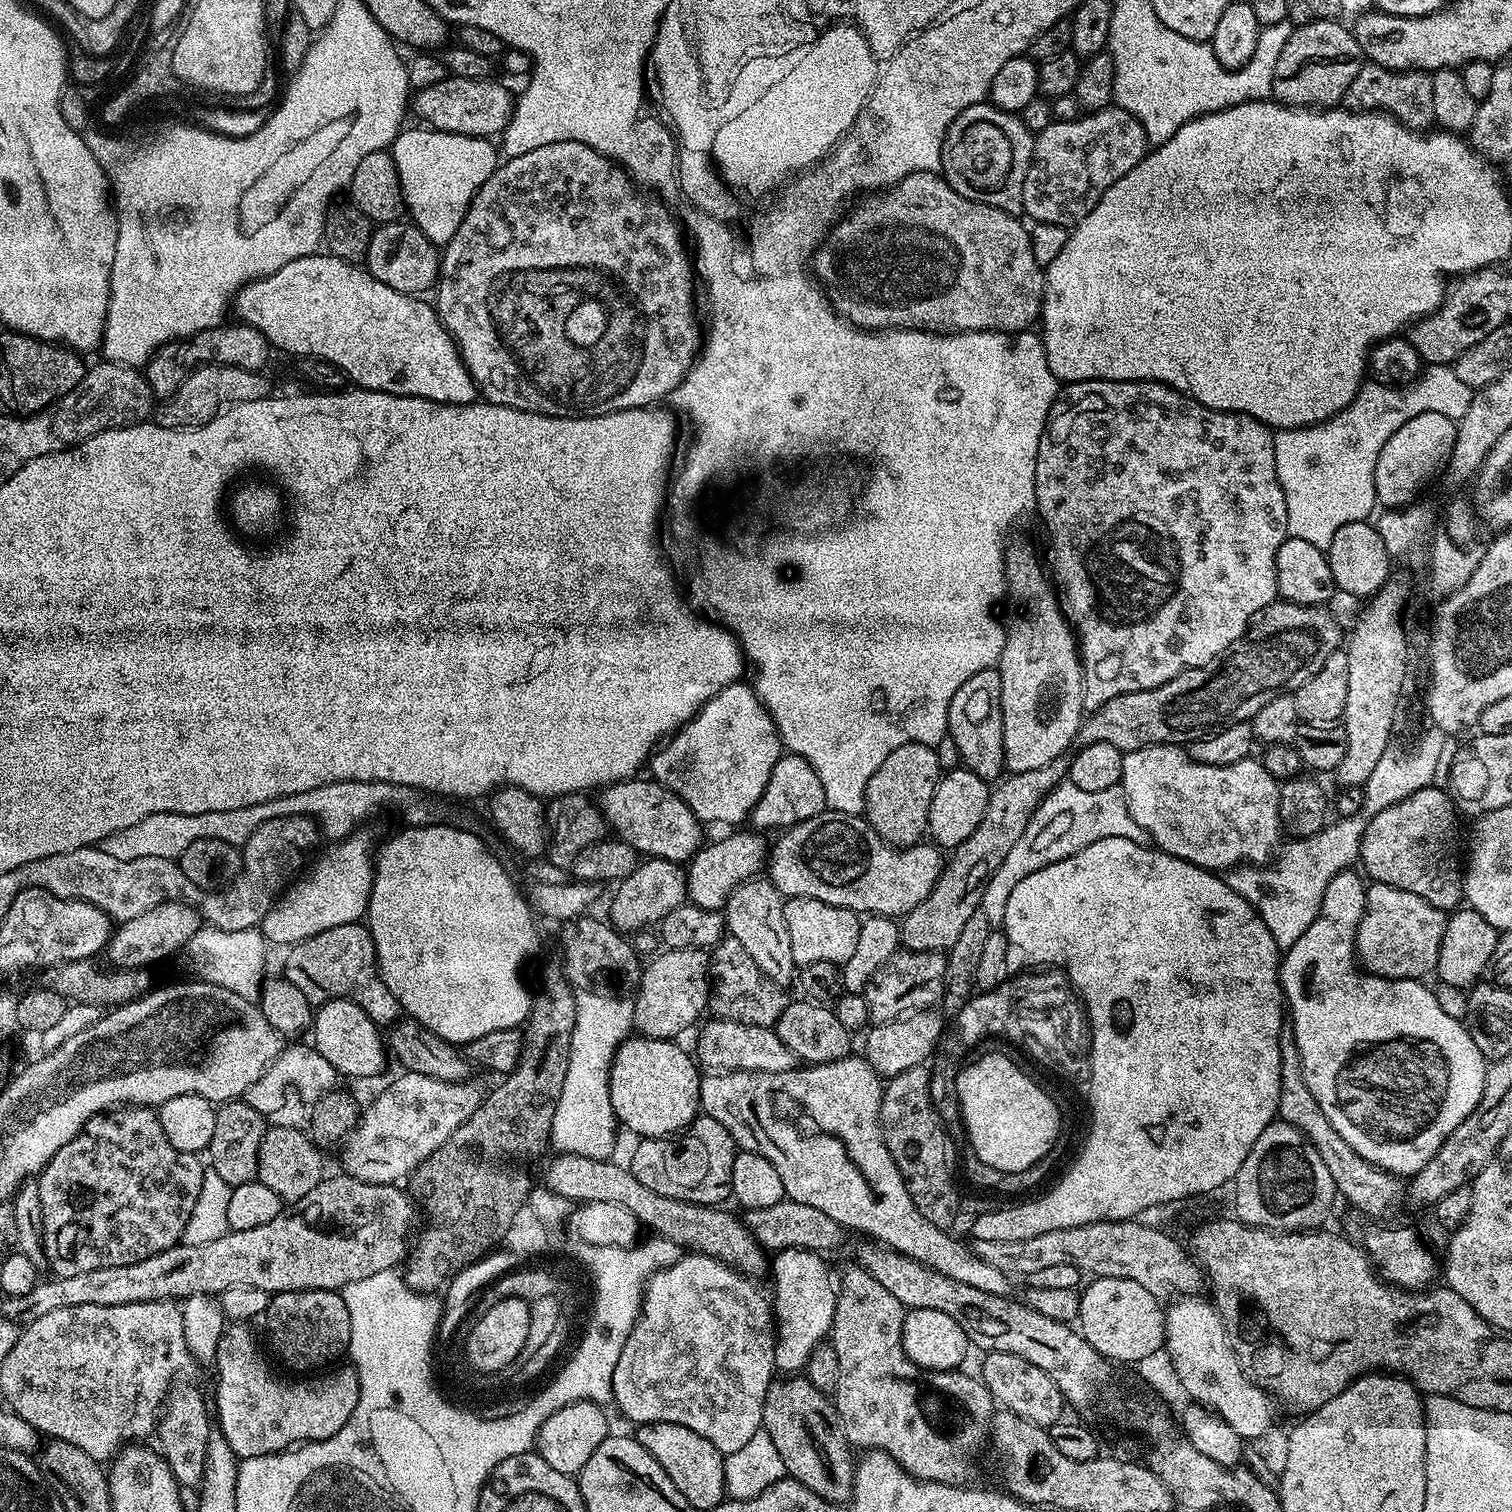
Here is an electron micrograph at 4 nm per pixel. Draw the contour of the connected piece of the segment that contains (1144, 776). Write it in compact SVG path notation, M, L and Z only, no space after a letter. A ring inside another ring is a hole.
M1155 742L1145 743L1138 750L1124 753L1124 761L1122 762L1122 778L1119 787L1124 790L1126 798L1126 806L1130 818L1134 818L1134 822L1138 822L1138 826L1142 826L1142 830L1146 830L1149 841L1160 851L1182 858L1186 862L1190 862L1199 868L1209 870L1231 870L1237 866L1264 866L1269 863L1268 858L1277 851L1276 843L1280 840L1280 832L1282 833L1282 825L1280 823L1280 784L1266 770L1259 759L1249 758L1242 762L1234 762L1230 766L1214 766L1213 764L1199 764L1196 760L1188 755L1183 747L1177 746L1175 743L1157 744Z

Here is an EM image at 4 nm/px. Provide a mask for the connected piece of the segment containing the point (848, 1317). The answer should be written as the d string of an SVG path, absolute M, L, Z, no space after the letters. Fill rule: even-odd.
M851 1266L841 1275L838 1280L838 1295L836 1297L836 1313L832 1319L832 1330L830 1342L834 1346L834 1354L838 1354L838 1386L834 1393L834 1403L836 1413L840 1415L840 1421L844 1427L844 1433L849 1445L856 1450L875 1450L884 1452L890 1458L894 1458L902 1465L905 1472L911 1476L917 1476L919 1480L929 1480L939 1484L958 1484L963 1485L972 1476L972 1467L976 1464L976 1455L980 1452L983 1444L987 1445L990 1440L990 1429L994 1423L994 1401L990 1390L984 1381L975 1375L967 1376L964 1370L953 1370L950 1372L933 1372L931 1375L925 1374L916 1367L916 1363L909 1358L906 1350L902 1346L902 1326L904 1325L905 1309L890 1290L885 1290L878 1278L874 1278L859 1266Z

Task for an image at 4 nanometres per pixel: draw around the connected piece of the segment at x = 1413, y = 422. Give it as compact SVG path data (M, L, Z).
M1426 411L1410 418L1390 436L1374 468L1376 497L1381 507L1407 507L1419 497L1417 495L1424 486L1447 467L1456 441L1456 425L1453 417Z

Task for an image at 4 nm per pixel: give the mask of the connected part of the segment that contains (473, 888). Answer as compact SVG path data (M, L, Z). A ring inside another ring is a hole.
M439 822L436 824L430 825L422 825L420 827L409 827L404 826L401 827L401 832L396 832L392 837L389 838L388 841L385 842L384 845L377 847L374 852L374 867L372 869L372 889L370 890L370 902L368 903L368 910L366 913L366 927L369 934L372 935L372 942L374 944L374 950L376 951L376 969L380 971L380 977L382 978L382 982L386 982L386 986L390 990L390 994L394 994L394 998L398 998L398 1002L400 1003L401 1009L411 1019L417 1020L420 1023L422 1028L426 1030L430 1030L434 1034L438 1034L444 1039L446 1042L450 1042L451 1044L457 1046L463 1046L469 1044L471 1040L477 1040L478 1038L482 1038L482 1034L490 1034L490 1030L506 1030L507 1028L520 1028L523 1025L524 1021L528 1019L528 1011L532 1008L533 997L528 996L528 988L524 985L524 980L520 977L520 967L523 966L524 963L528 960L528 955L532 952L532 947L536 944L536 924L537 921L534 919L534 913L531 908L528 906L528 901L526 899L525 893L523 891L520 892L516 889L516 884L514 881L508 877L508 872L506 869L500 865L499 860L496 858L495 854L491 852L490 849L487 848L486 845L483 844L482 841L479 840L478 837L475 836L472 832L467 832L464 828L451 828L450 825L445 824L445 822Z

